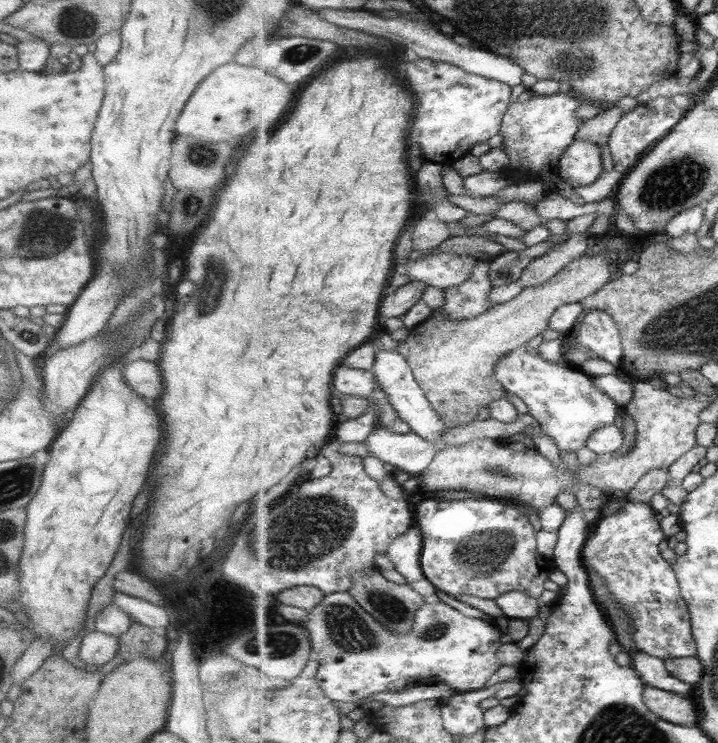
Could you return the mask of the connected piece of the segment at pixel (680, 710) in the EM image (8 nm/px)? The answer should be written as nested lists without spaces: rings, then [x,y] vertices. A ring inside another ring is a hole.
[[[647,686],[644,701],[653,712],[670,723],[693,727],[698,724],[695,706],[685,695]]]

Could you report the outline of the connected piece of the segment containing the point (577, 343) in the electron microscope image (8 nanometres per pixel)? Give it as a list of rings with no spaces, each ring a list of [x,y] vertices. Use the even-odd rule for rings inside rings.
[[[594,310],[585,318],[581,328],[568,332],[564,344],[567,348],[577,348],[593,352],[608,360],[618,368],[624,363],[625,347],[617,321],[607,311]]]

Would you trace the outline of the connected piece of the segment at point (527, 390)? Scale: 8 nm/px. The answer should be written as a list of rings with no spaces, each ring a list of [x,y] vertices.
[[[521,348],[502,358],[496,368],[497,380],[503,383],[507,392],[521,397],[538,422],[540,429],[554,438],[561,452],[574,452],[586,446],[591,435],[604,426],[616,424],[622,408],[609,396],[593,385],[593,377],[574,366],[549,362],[540,356],[540,349]]]

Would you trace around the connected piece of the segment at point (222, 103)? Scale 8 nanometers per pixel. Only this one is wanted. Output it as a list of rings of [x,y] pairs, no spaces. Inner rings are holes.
[[[230,61],[201,80],[201,84],[186,100],[175,122],[174,132],[207,142],[225,142],[237,136],[247,136],[249,130],[267,130],[289,114],[295,94],[296,90],[269,73],[267,68],[252,68]]]

